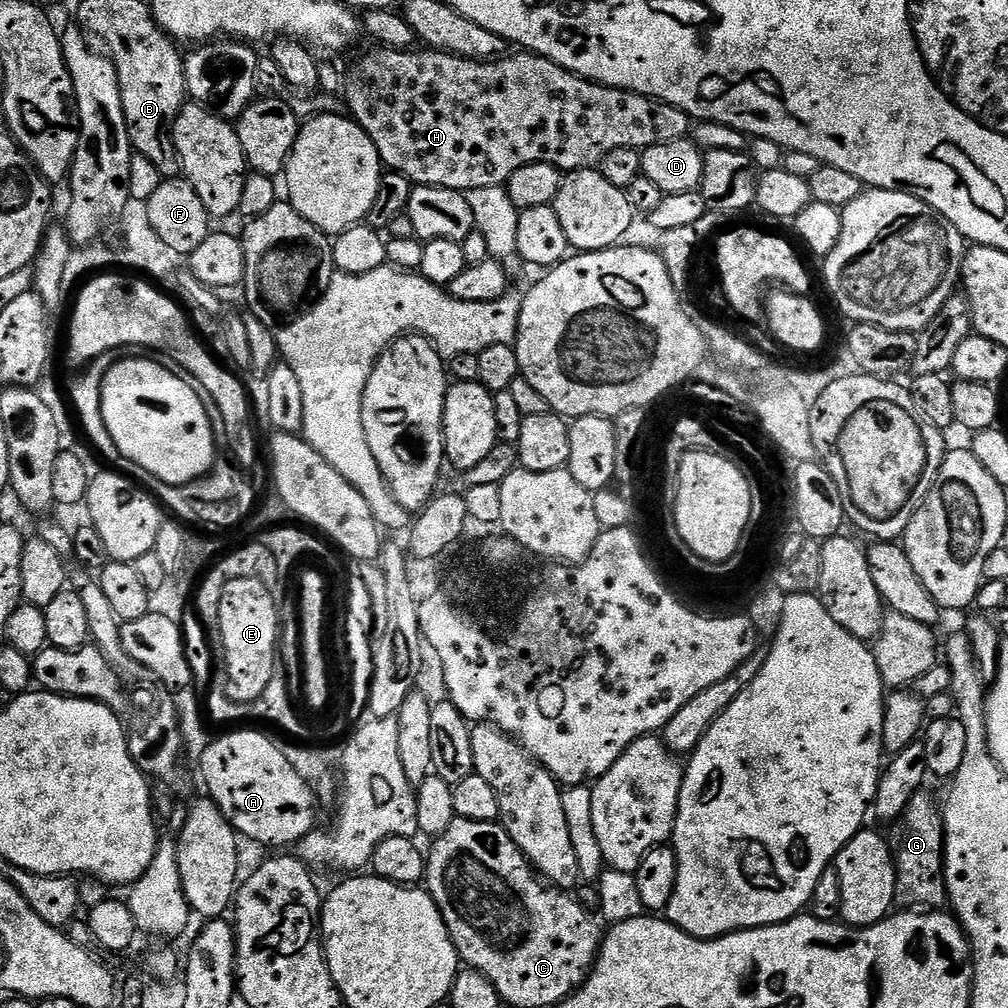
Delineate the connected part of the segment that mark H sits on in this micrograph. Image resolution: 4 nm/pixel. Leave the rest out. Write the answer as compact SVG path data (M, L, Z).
M377 47L376 52L368 52L352 69L346 72L343 99L346 101L347 111L351 119L359 124L365 134L374 142L380 155L380 163L385 169L401 172L413 185L429 184L442 186L450 190L458 190L465 194L475 193L478 188L494 186L495 188L507 185L510 174L514 170L522 170L522 166L531 164L553 164L561 173L567 174L579 168L596 168L610 150L619 148L645 149L662 142L674 142L685 139L690 132L690 117L682 110L660 100L653 100L651 96L643 96L637 92L627 92L621 88L611 88L605 84L598 84L595 80L587 80L584 76L576 76L568 72L554 61L545 56L537 56L535 52L516 50L503 58L491 60L468 60L465 56L455 56L449 52L434 52L431 50L405 50L402 48Z

